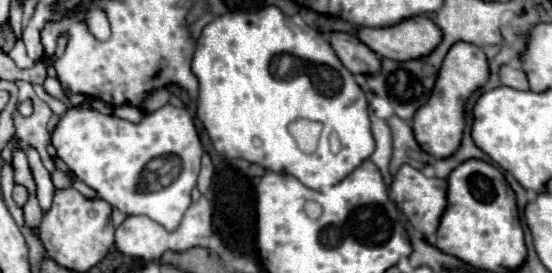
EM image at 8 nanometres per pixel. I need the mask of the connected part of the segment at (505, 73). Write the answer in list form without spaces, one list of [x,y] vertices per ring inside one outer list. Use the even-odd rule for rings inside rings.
[[[505,64],[505,66],[499,68],[499,80],[501,80],[501,84],[511,86],[511,88],[515,88],[515,90],[527,90],[527,88],[529,88],[523,70],[513,68],[513,66],[509,66],[509,64]]]

